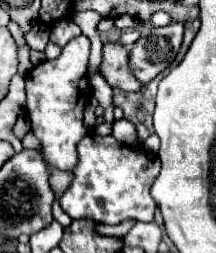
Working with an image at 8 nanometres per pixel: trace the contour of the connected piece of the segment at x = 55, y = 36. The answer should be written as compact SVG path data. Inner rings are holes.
M60 19L52 29L50 29L50 41L64 47L68 41L78 37L82 31L72 19Z

